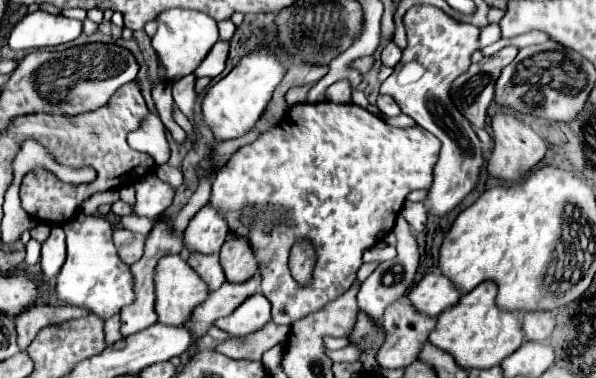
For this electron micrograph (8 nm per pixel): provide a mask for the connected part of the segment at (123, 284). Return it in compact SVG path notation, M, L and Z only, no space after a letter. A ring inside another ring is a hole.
M79 212L63 224L63 230L67 234L67 260L59 272L59 300L71 306L85 306L93 314L99 314L103 320L131 304L135 296L133 278L129 274L129 266L121 262L113 246L113 224L103 216L97 218Z

